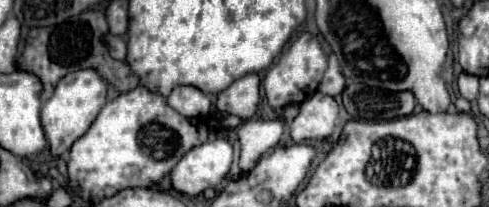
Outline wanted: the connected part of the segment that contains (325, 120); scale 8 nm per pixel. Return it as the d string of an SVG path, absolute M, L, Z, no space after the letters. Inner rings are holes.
M315 93L301 103L297 117L291 121L291 139L295 143L307 139L327 139L335 129L339 107L331 95Z

